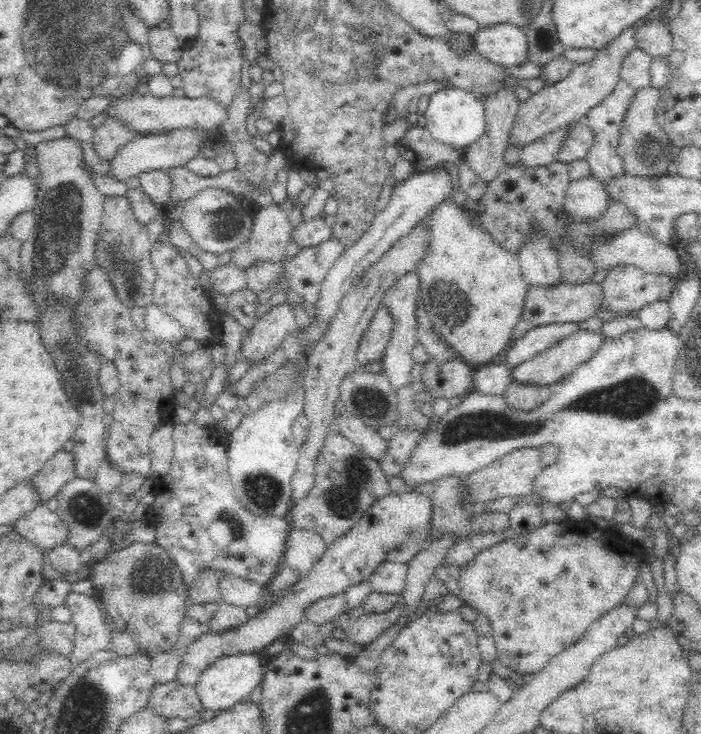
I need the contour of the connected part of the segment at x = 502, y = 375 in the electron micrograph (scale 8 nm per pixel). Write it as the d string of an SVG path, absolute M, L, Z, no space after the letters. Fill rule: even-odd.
M495 360L474 369L471 390L486 395L503 395L512 381L512 369Z

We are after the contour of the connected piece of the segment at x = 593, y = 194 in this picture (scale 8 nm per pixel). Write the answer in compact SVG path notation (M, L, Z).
M590 173L571 179L564 191L563 208L576 221L594 220L608 210L610 202L604 185Z

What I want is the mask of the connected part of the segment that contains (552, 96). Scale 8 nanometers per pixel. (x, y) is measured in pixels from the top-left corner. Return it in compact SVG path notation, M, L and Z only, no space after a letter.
M656 6L644 18L634 22L626 30L622 30L618 37L608 42L604 48L601 48L602 50L597 51L593 60L577 65L568 77L546 85L539 92L533 93L523 104L520 104L514 122L515 126L511 131L511 146L532 144L534 140L538 140L538 138L542 138L566 124L584 120L584 116L588 114L589 110L600 104L608 94L612 94L612 90L621 80L621 69L625 59L635 48L638 48L638 30L647 23L663 23L667 19L667 10L665 6Z

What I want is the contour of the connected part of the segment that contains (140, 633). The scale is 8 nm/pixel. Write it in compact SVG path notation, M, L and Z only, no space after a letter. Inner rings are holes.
M134 542L122 550L109 553L93 564L89 578L93 582L96 598L106 603L112 621L130 633L140 649L148 651L152 656L159 652L174 651L183 619L187 616L189 598L173 561L158 544Z

